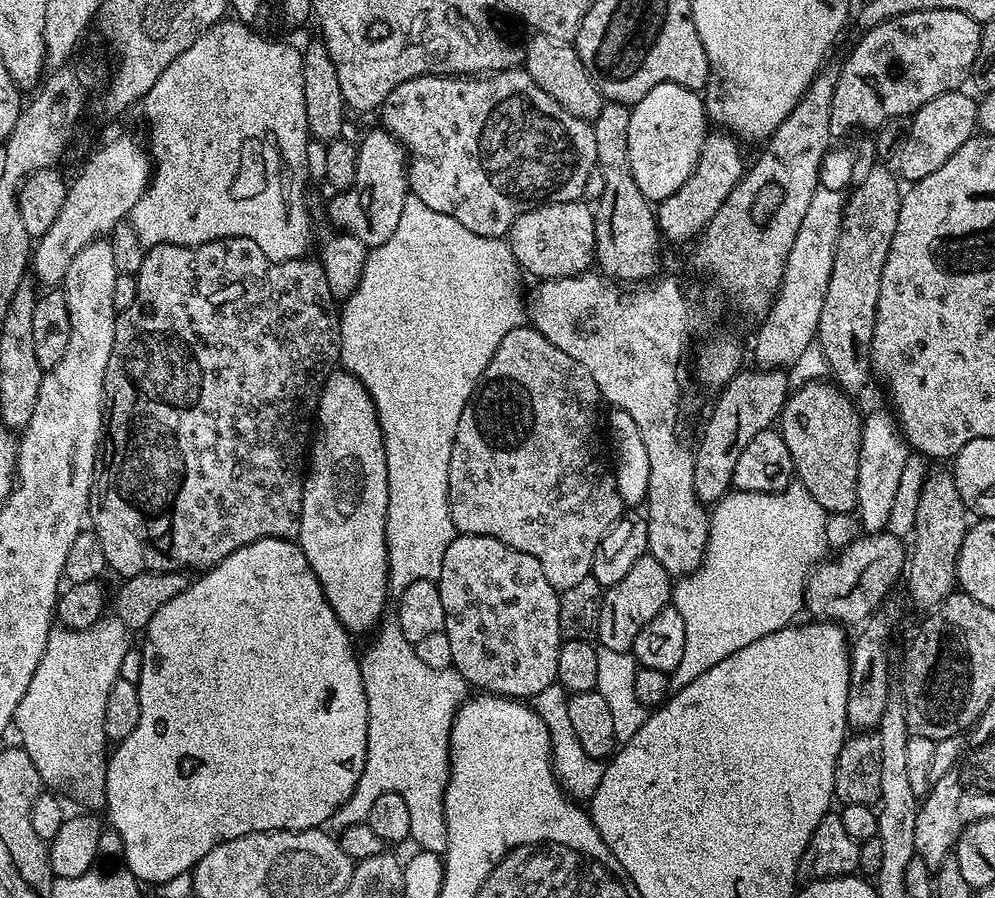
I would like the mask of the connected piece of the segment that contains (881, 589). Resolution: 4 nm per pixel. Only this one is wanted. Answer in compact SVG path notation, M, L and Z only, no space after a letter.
M885 530L858 535L855 540L845 543L833 560L828 558L817 564L808 577L808 586L804 590L807 615L816 620L833 620L844 626L863 625L887 598L896 579L905 575L909 555L905 541L893 532Z

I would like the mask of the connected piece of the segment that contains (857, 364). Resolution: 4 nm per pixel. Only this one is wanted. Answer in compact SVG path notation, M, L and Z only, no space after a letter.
M873 166L870 174L866 174L866 178L859 181L848 196L848 205L844 207L842 226L834 250L834 266L830 270L830 282L826 286L826 298L822 298L822 318L818 318L816 331L816 340L826 354L831 379L843 392L849 394L862 391L864 383L872 372L872 335L876 321L882 266L886 262L886 254L890 250L890 242L898 226L902 188L899 188L901 185L893 173L892 177L886 169L880 167L884 166Z

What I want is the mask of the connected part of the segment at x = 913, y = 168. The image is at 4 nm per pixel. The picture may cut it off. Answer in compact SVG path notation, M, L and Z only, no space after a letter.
M957 90L938 94L938 98L926 102L926 106L922 106L911 117L912 125L898 157L900 163L898 176L901 181L915 182L926 178L926 174L934 174L934 170L939 170L951 158L954 150L958 150L958 146L962 146L962 142L969 140L977 131L978 104L966 93L967 91Z

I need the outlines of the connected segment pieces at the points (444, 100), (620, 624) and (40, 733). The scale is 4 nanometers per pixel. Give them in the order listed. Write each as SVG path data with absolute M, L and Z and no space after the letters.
M517 66L507 68L505 72L493 72L483 78L457 78L454 76L419 76L410 78L402 82L402 86L394 86L390 94L378 109L380 115L379 123L387 128L390 135L395 136L404 146L408 157L408 186L411 195L416 196L430 210L438 210L438 214L450 214L466 230L474 230L474 234L479 236L503 237L512 228L512 224L522 214L530 210L540 208L543 204L553 204L554 202L570 202L581 199L584 195L586 178L590 175L590 170L596 167L596 143L589 121L574 118L546 90L539 88L530 78L530 74L525 72L523 67Z
M650 554L638 558L638 562L634 562L632 569L627 572L626 578L605 591L596 631L599 647L631 653L634 638L638 638L642 626L646 626L646 622L650 622L650 618L654 618L658 610L669 607L673 587L673 577L669 576L666 566L662 566L658 558Z
M101 618L92 628L76 632L63 626L53 627L48 633L46 650L38 662L38 670L18 702L15 731L20 731L19 743L30 754L34 770L38 770L41 781L49 789L68 788L72 780L80 780L76 792L84 800L99 805L104 798L104 769L106 767L106 741L104 738L104 719L106 718L106 694L110 686L120 679L119 667L126 652L134 648L133 633L120 620Z

